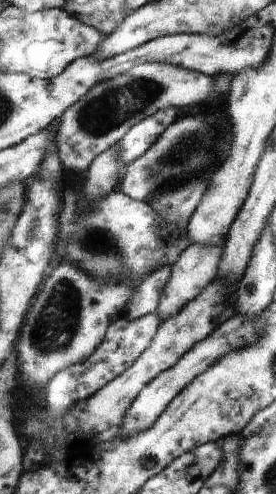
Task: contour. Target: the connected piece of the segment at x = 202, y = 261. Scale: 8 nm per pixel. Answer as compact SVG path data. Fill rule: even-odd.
M191 243L188 249L181 254L178 261L171 267L168 285L166 285L164 293L160 295L160 303L158 303L156 314L161 321L170 318L170 315L176 315L193 299L201 295L202 291L207 289L210 283L214 282L221 267L223 249L223 245L196 245Z

